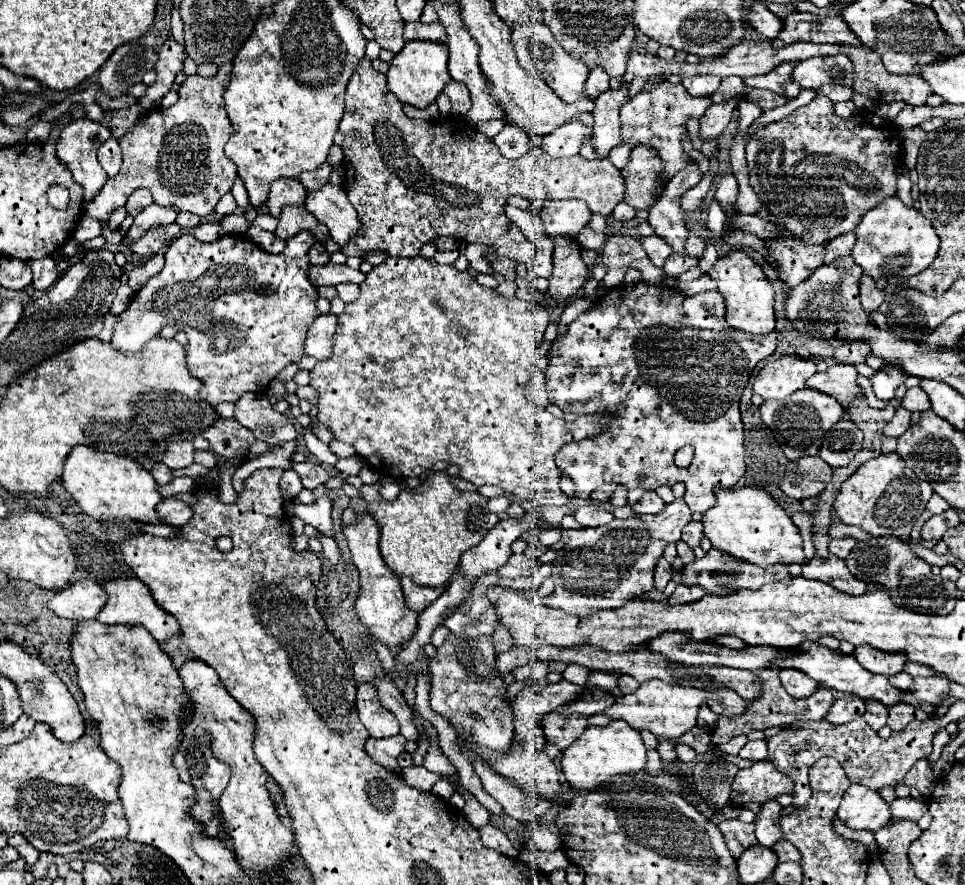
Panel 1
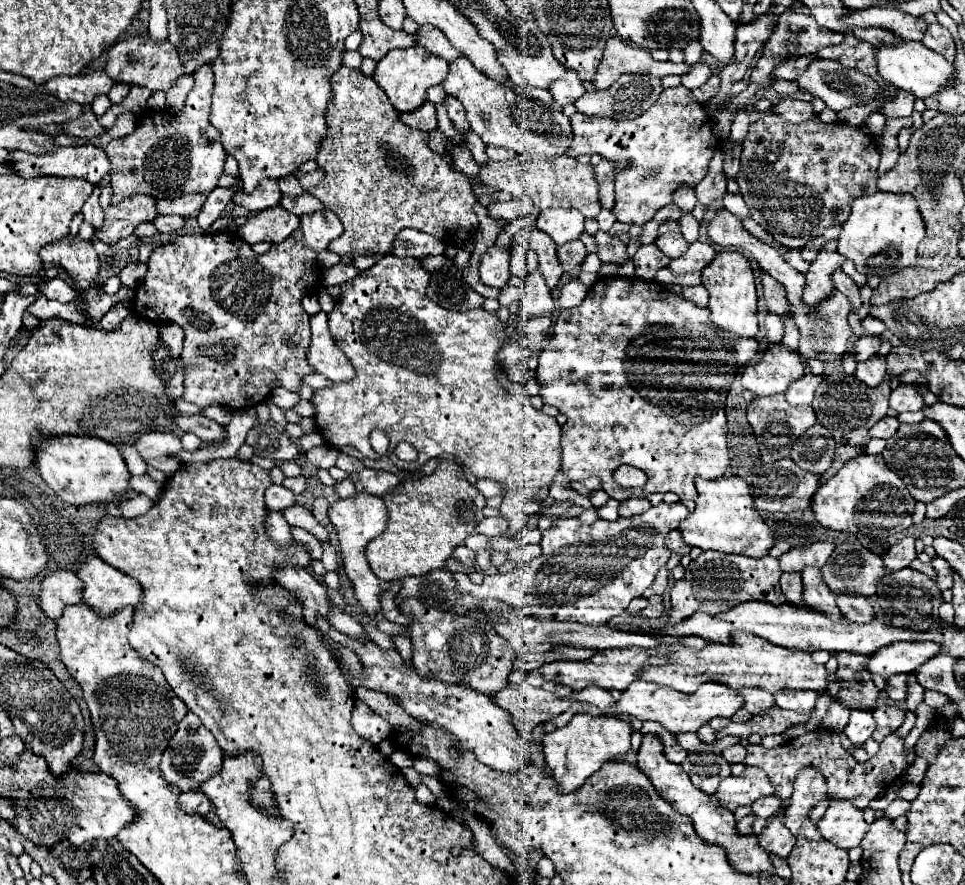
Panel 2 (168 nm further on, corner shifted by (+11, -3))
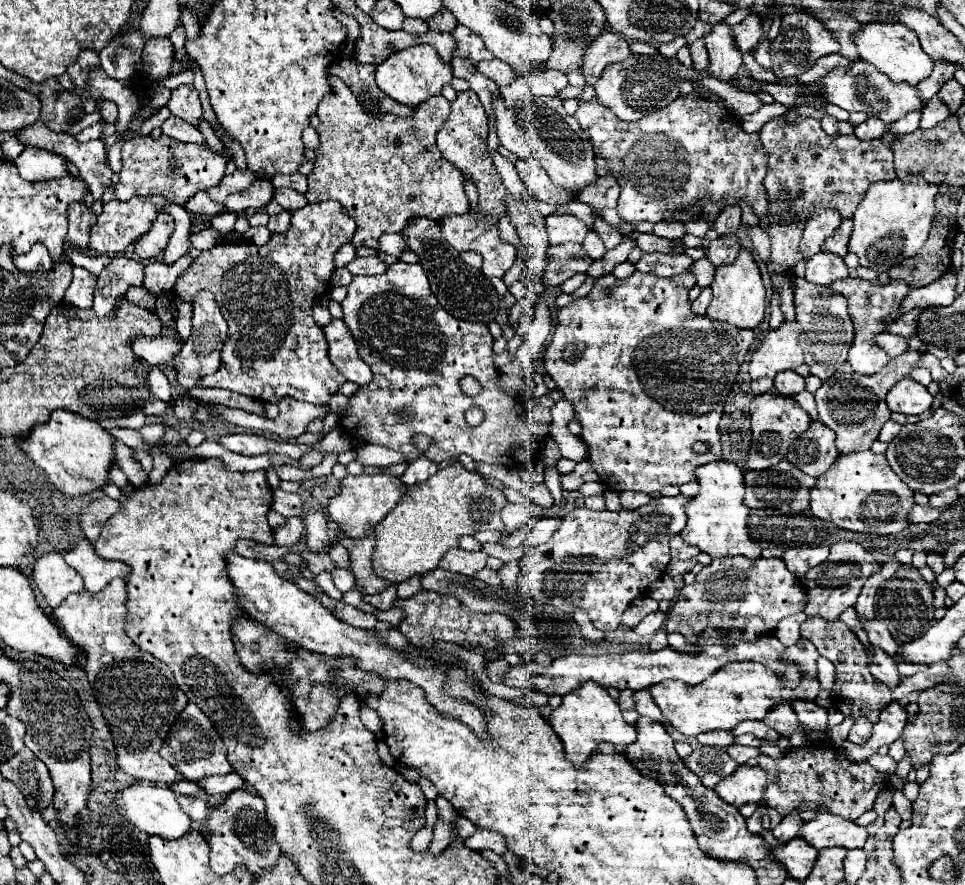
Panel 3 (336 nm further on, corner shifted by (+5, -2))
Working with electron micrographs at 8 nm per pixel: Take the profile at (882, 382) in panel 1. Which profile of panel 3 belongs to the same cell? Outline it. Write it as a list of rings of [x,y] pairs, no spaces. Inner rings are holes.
[[[844,278],[840,282],[832,282],[830,290],[836,294],[842,294],[848,300],[848,314],[854,322],[854,340],[852,340],[852,346],[848,350],[848,364],[852,366],[852,370],[856,374],[872,376],[872,374],[880,372],[890,358],[884,354],[884,350],[880,350],[876,346],[876,334],[886,332],[888,324],[894,322],[902,300],[910,292],[910,286],[906,282],[900,282],[900,280],[890,280],[888,284],[880,284],[878,280],[868,282],[868,280]]]

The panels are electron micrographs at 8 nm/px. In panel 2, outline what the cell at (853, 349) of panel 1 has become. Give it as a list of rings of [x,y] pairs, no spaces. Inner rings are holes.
[[[862,337],[862,339],[858,339],[858,341],[854,343],[854,349],[852,349],[850,353],[840,355],[840,361],[842,361],[844,357],[852,357],[856,363],[858,363],[858,361],[866,361],[868,357],[872,357],[872,355],[878,353],[878,347],[880,347],[880,341],[876,341],[876,339],[872,339],[872,337]]]

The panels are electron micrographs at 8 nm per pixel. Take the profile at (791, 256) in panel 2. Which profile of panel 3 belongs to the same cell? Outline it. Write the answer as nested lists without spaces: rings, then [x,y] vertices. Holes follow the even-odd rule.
[[[820,252],[820,254],[814,254],[806,262],[806,280],[808,282],[820,284],[820,286],[828,286],[830,282],[842,280],[846,276],[848,276],[848,266],[836,254]]]

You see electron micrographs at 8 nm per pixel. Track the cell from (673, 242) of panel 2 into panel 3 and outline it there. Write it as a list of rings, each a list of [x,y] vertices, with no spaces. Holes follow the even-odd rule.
[[[638,230],[630,232],[630,238],[636,242],[636,246],[644,252],[670,252],[672,250],[672,242],[666,238],[660,238],[656,234],[642,234]]]

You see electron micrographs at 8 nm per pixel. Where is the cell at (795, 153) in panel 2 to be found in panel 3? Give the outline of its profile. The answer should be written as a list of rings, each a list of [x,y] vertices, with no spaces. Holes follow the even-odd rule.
[[[782,116],[774,118],[760,130],[760,142],[768,154],[766,190],[770,196],[776,196],[776,200],[772,200],[774,204],[772,212],[784,216],[784,224],[806,222],[816,206],[826,206],[826,208],[832,206],[840,210],[842,218],[852,218],[856,206],[860,204],[860,198],[864,198],[864,194],[874,182],[896,178],[892,166],[894,154],[886,144],[882,144],[880,140],[858,140],[854,134],[832,138],[820,128],[820,122],[814,118],[800,118],[794,124],[786,124]]]

